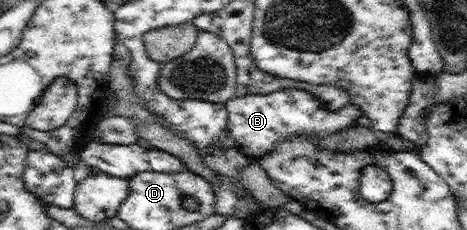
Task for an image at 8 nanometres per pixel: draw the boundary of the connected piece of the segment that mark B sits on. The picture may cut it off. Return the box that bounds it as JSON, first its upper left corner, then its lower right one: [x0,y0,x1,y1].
[225,88,362,162]

